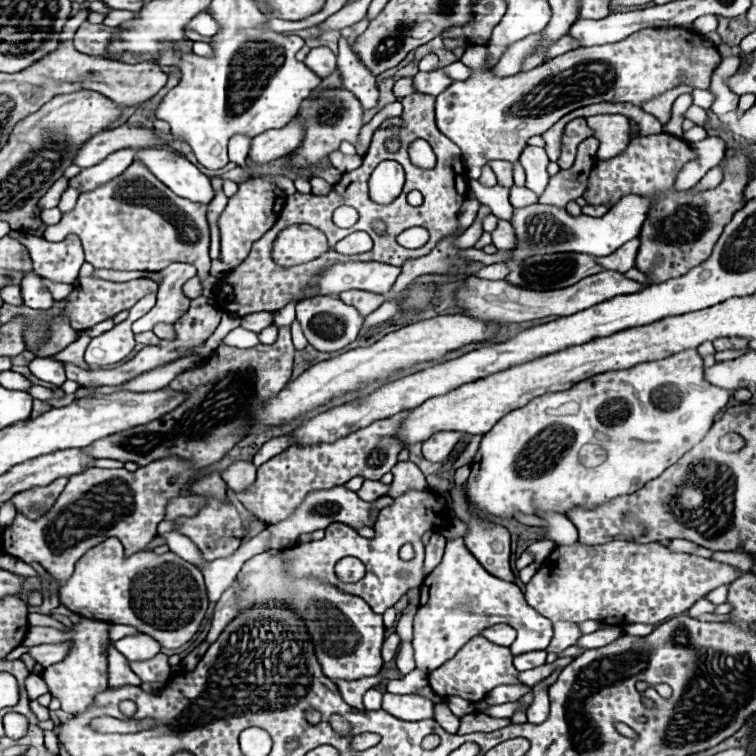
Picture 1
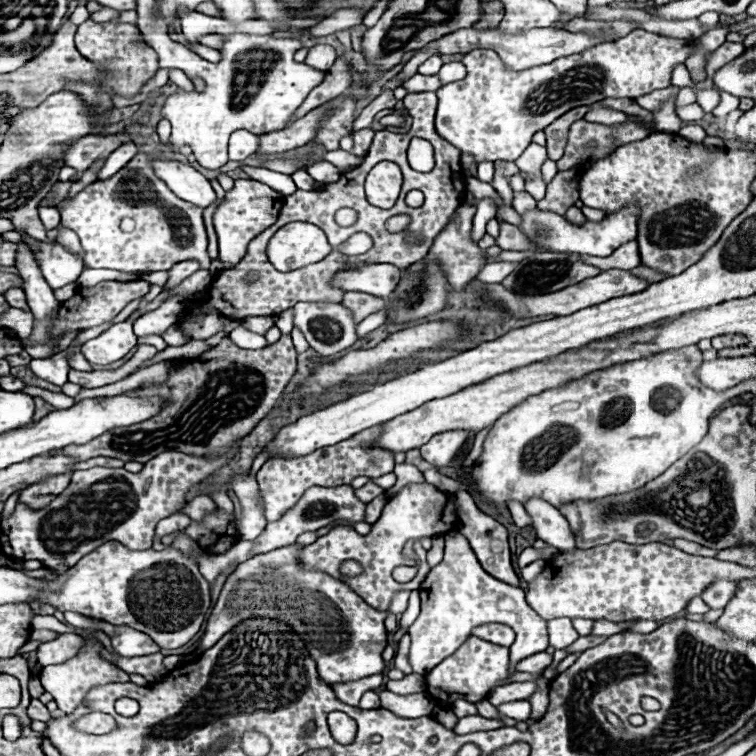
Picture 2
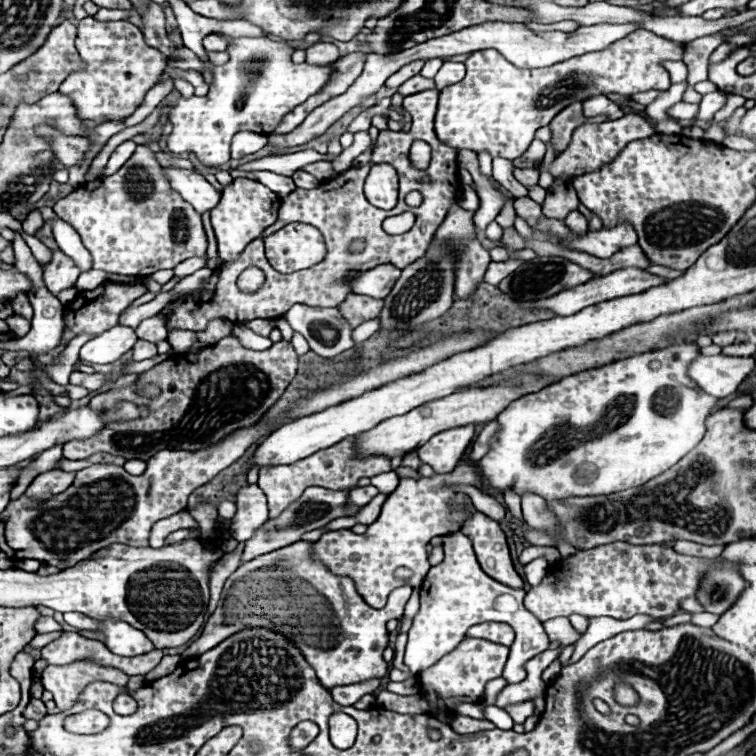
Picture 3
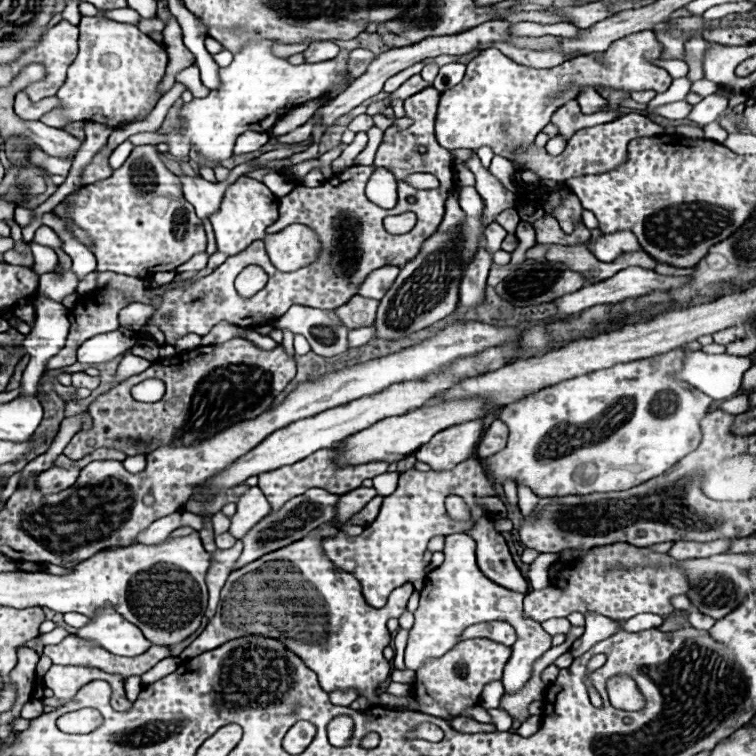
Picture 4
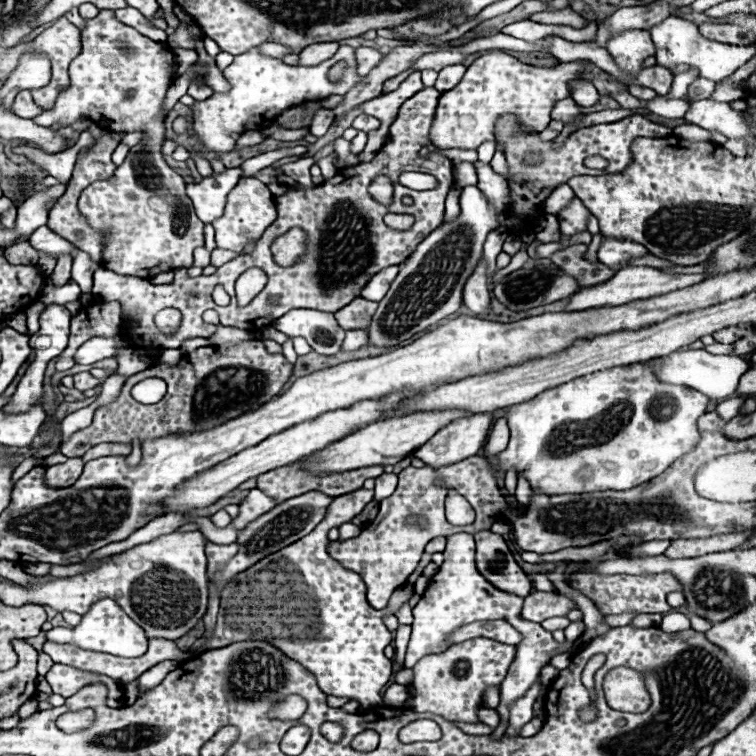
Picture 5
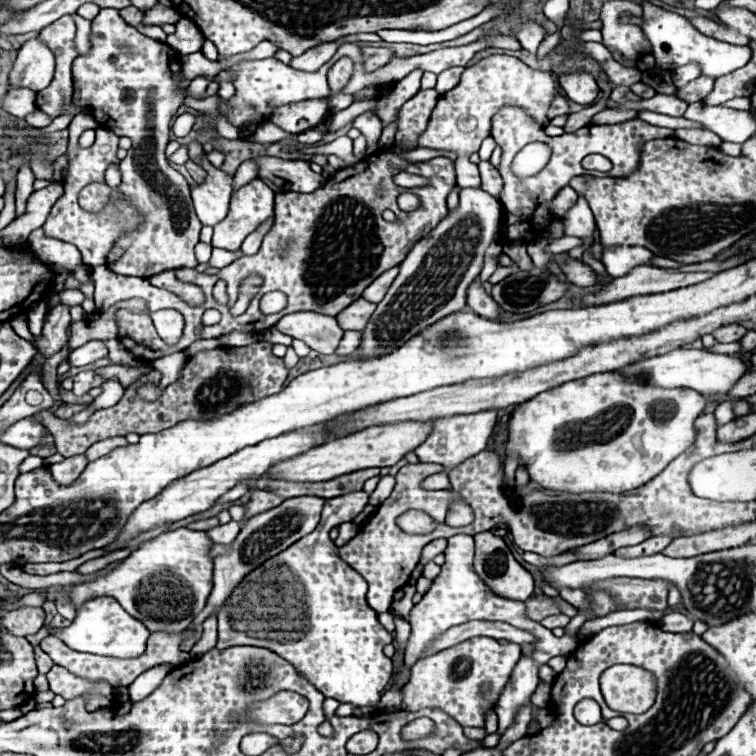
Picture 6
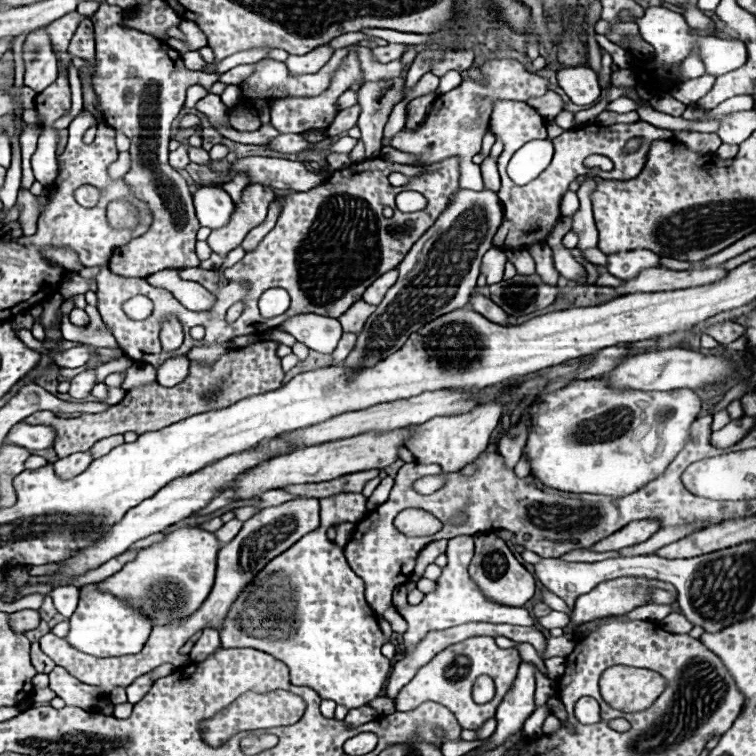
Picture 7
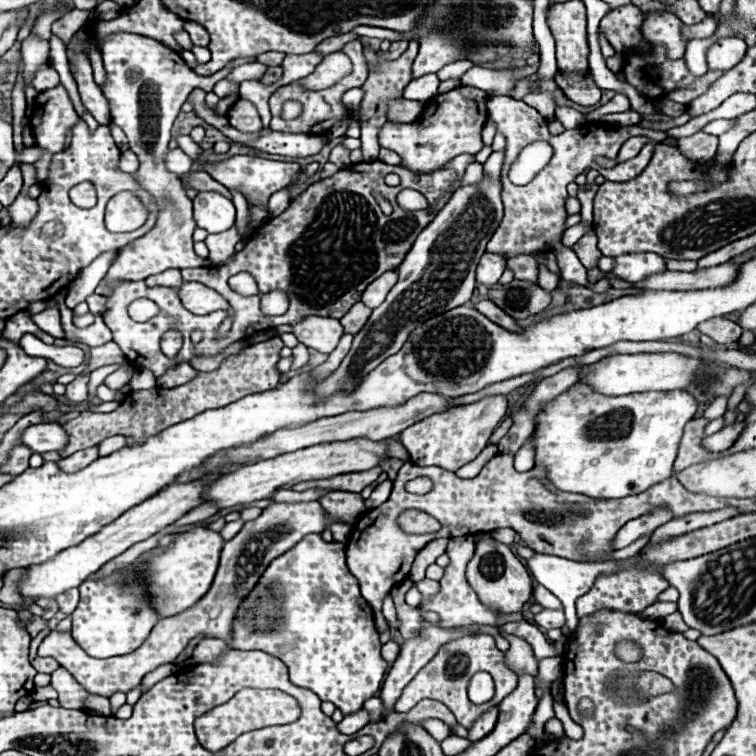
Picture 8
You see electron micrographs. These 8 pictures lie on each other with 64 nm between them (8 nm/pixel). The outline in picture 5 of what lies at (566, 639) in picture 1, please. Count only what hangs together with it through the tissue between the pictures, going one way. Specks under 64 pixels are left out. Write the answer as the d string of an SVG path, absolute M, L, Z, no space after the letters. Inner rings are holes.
M562 616L562 618L548 618L548 620L544 620L542 622L542 626L546 628L546 630L550 630L550 632L554 632L554 630L564 630L566 626L570 624L570 620L566 618L566 616Z

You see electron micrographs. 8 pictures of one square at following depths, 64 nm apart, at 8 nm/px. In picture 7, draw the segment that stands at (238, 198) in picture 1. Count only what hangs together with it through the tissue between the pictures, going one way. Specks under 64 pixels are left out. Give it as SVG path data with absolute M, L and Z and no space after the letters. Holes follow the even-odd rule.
M258 184L250 188L246 186L242 192L242 202L234 208L230 222L208 236L208 246L212 248L212 252L226 256L230 250L240 246L244 236L266 220L272 198L274 192L268 192L268 188L262 188Z

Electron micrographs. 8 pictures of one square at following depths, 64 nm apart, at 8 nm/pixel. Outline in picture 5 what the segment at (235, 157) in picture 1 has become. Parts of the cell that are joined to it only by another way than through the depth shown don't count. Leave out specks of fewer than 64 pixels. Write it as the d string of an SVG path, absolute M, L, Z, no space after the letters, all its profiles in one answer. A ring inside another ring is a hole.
M246 130L246 132L242 132L240 138L238 138L238 148L256 146L256 144L260 144L262 140L264 140L264 138L262 138L262 134L260 134L258 130Z

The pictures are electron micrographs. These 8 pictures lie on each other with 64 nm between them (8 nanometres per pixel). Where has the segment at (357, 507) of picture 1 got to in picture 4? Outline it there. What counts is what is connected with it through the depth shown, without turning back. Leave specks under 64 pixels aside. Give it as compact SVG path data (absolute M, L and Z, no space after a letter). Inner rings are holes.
M310 488L308 492L304 492L302 496L296 496L292 500L288 500L288 504L284 504L284 508L280 508L278 512L270 512L266 518L262 518L256 526L252 526L248 530L248 534L242 538L244 550L240 554L240 558L234 562L234 568L244 568L244 564L250 564L252 560L258 560L260 556L266 556L270 552L276 552L292 542L302 540L308 532L316 530L318 526L330 522L334 518L334 506L338 502L340 496L332 496L330 492L324 492L322 488Z

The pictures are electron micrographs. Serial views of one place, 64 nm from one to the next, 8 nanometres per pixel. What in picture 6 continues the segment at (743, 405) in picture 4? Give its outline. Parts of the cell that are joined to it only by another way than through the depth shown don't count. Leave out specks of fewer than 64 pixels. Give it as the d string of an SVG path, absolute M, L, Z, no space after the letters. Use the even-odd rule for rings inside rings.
M732 400L722 402L722 404L716 408L714 416L716 416L716 424L718 424L718 426L726 424L728 420L732 420L732 418L734 418L734 412L732 412Z

